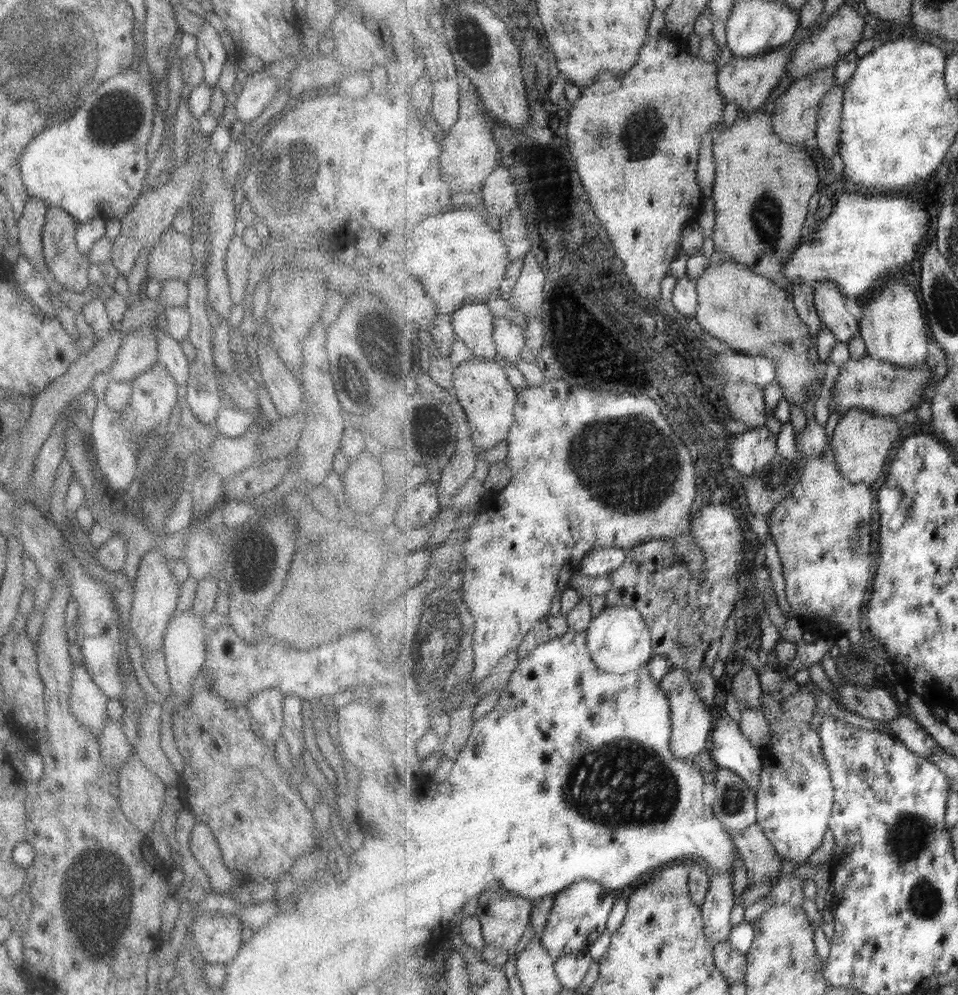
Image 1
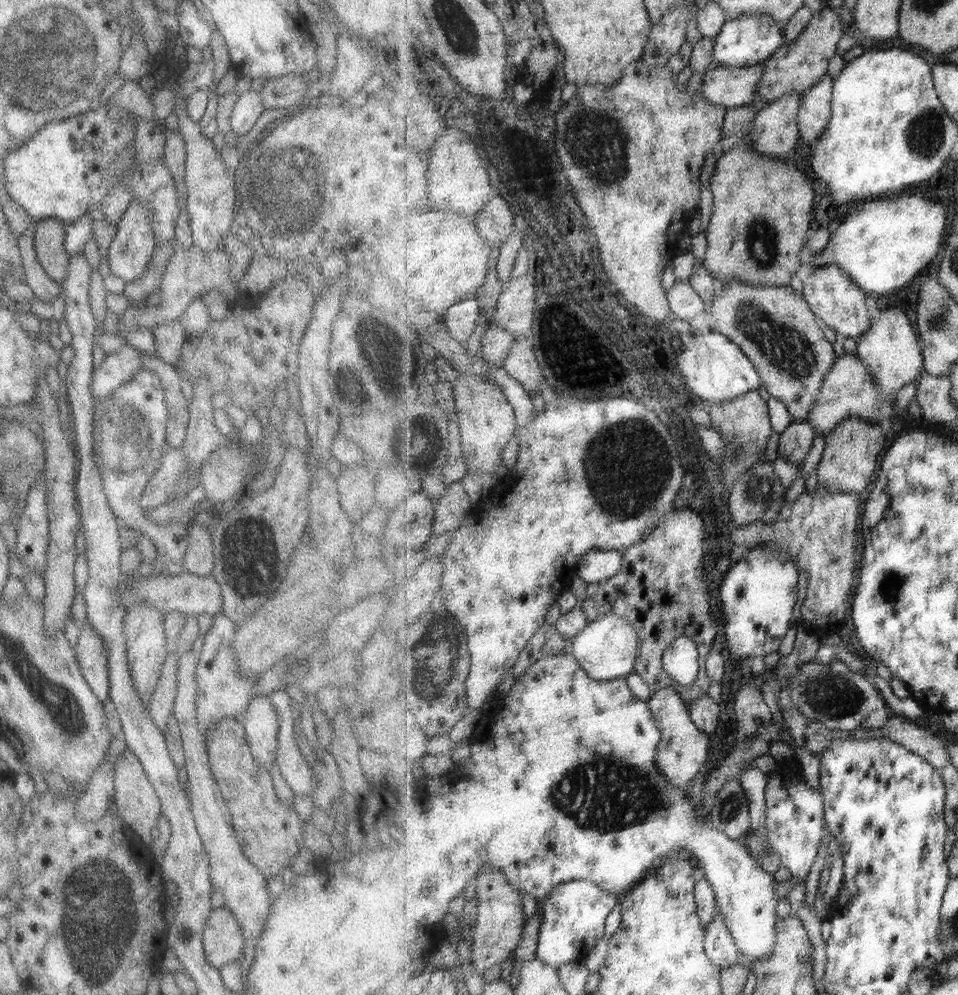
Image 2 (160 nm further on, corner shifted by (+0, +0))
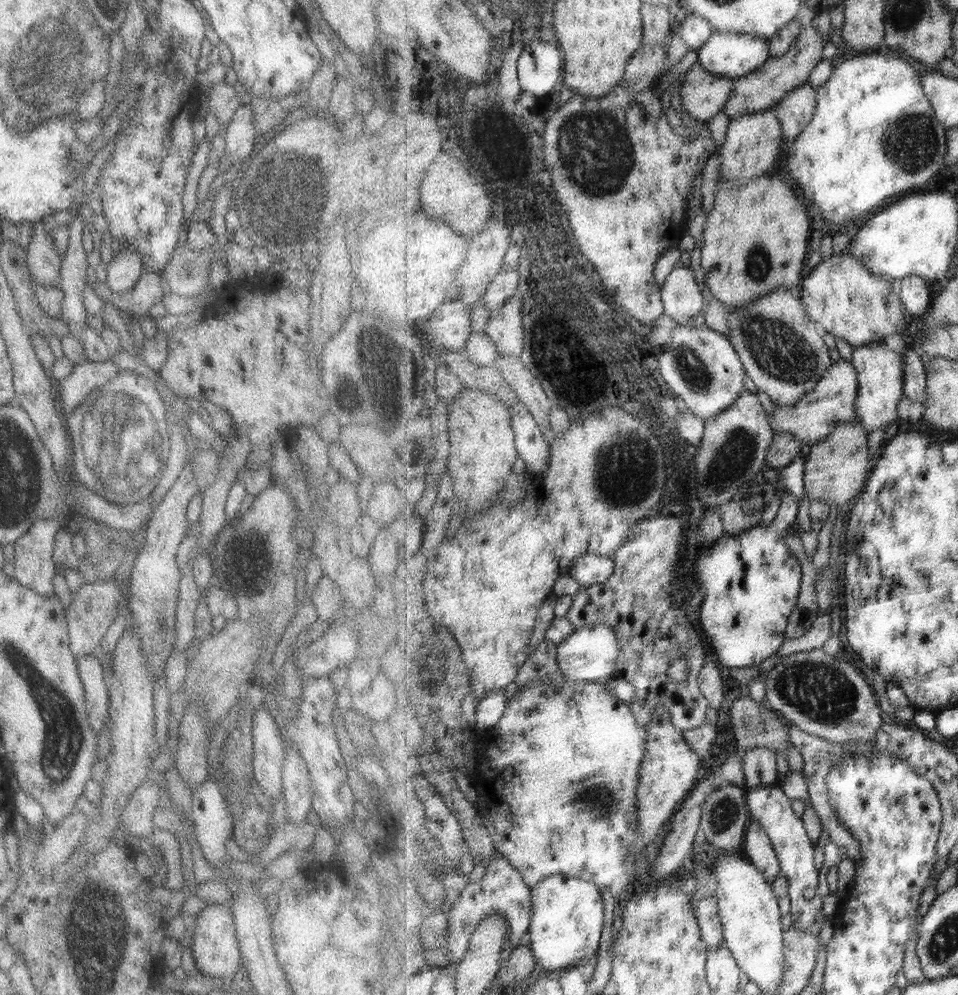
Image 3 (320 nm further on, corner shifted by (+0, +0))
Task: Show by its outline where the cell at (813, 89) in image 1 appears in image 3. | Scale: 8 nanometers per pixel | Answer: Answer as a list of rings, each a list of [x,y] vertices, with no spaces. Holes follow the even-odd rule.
[[[774,109],[735,118],[727,123],[727,127],[724,143],[719,147],[720,168],[716,188],[723,178],[740,186],[775,171],[775,162],[781,162],[783,158],[785,138],[782,119]]]

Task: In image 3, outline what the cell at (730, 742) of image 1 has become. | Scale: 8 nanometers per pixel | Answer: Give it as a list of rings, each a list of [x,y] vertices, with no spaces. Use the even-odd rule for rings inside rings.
[[[755,819],[749,822],[743,849],[750,862],[755,864],[771,882],[782,875],[780,861],[771,838]]]

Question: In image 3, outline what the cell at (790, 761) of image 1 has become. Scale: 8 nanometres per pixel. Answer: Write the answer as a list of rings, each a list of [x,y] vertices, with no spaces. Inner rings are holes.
[[[778,784],[762,785],[747,788],[746,802],[750,811],[751,820],[755,819],[761,829],[769,835],[780,861],[782,875],[789,881],[788,895],[791,897],[791,921],[795,929],[815,927],[815,920],[821,914],[824,897],[819,892],[819,868],[815,857],[817,846],[811,843],[811,838],[803,826],[801,817],[795,815],[793,801]]]

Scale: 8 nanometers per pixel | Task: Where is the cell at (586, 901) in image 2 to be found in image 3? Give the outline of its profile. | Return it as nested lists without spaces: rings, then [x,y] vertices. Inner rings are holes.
[[[555,874],[555,876],[541,881],[538,886],[531,889],[532,919],[528,940],[543,972],[565,968],[566,966],[578,966],[587,959],[595,957],[597,950],[599,950],[603,928],[605,928],[605,904],[603,904],[599,886],[593,882],[587,882],[585,879]]]

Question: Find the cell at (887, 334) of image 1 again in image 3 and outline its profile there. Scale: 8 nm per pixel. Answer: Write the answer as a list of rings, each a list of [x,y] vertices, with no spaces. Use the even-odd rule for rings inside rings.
[[[877,343],[857,347],[853,354],[853,366],[858,370],[859,398],[857,400],[858,422],[869,434],[881,430],[897,418],[897,404],[904,395],[905,351],[895,352],[888,344]]]

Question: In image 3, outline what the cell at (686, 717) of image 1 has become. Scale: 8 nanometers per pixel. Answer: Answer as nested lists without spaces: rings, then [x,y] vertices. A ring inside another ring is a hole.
[[[659,705],[655,711],[654,718],[647,728],[646,749],[647,754],[643,757],[641,766],[641,777],[639,777],[639,837],[641,837],[640,848],[643,848],[649,842],[653,842],[661,833],[661,828],[665,826],[665,822],[669,822],[681,805],[690,796],[696,788],[697,781],[695,778],[699,776],[699,766],[701,766],[700,756],[690,747],[690,743],[686,741],[686,737],[681,730],[677,730],[673,722],[671,722],[670,714]]]

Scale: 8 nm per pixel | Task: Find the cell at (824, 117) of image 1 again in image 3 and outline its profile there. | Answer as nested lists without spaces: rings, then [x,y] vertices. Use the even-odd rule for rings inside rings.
[[[811,83],[785,94],[773,108],[782,119],[784,138],[796,138],[814,119],[816,88]]]

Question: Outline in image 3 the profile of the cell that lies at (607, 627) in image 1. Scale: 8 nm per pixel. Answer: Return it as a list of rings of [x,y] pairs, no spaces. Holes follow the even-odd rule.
[[[587,626],[577,629],[570,637],[558,644],[557,662],[566,678],[605,683],[605,680],[611,680],[618,670],[618,658],[621,654],[619,646],[617,636],[615,636],[615,627]]]

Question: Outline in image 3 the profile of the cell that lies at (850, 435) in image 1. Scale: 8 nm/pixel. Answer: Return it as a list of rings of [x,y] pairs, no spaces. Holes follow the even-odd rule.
[[[843,422],[830,436],[810,447],[804,462],[804,488],[809,500],[817,500],[833,506],[849,506],[849,500],[860,496],[866,488],[867,472],[851,472],[851,464],[867,462],[868,432],[857,423]]]

